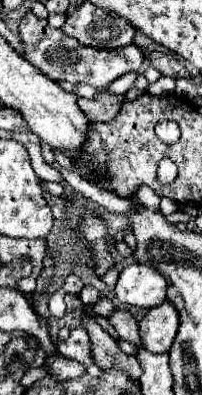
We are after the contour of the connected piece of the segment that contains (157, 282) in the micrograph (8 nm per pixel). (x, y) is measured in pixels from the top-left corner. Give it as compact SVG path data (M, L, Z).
M133 264L121 270L115 296L135 308L153 308L165 300L165 278L145 264Z

